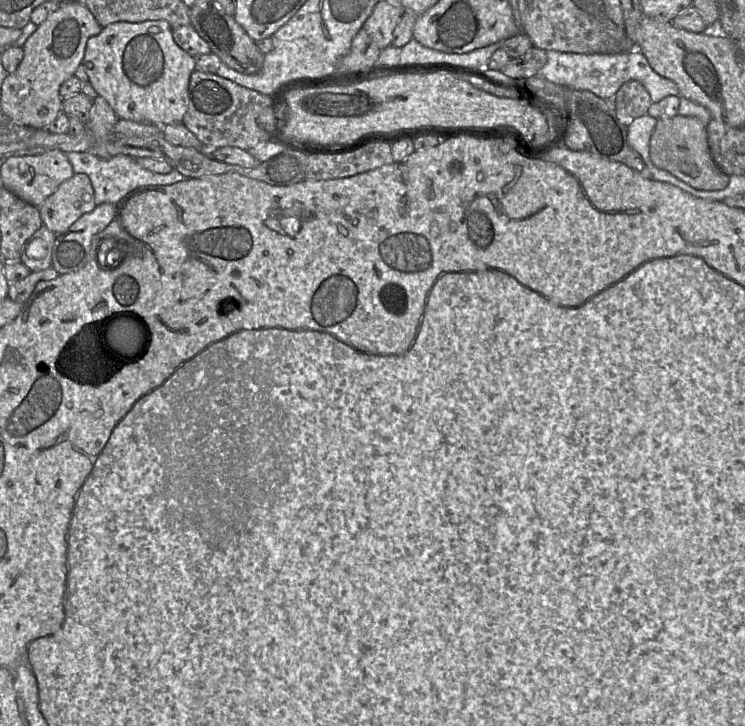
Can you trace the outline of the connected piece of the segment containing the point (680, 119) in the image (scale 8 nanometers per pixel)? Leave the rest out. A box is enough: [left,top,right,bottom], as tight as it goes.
[650,115,729,190]

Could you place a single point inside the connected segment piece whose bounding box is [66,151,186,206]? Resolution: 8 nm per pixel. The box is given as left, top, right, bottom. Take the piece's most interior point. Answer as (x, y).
(113, 180)

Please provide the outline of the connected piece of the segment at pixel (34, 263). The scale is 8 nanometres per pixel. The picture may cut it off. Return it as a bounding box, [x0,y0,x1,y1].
[20,225,56,272]

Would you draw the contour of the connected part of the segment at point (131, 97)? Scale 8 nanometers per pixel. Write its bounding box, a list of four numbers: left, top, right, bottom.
[82,21,196,126]

